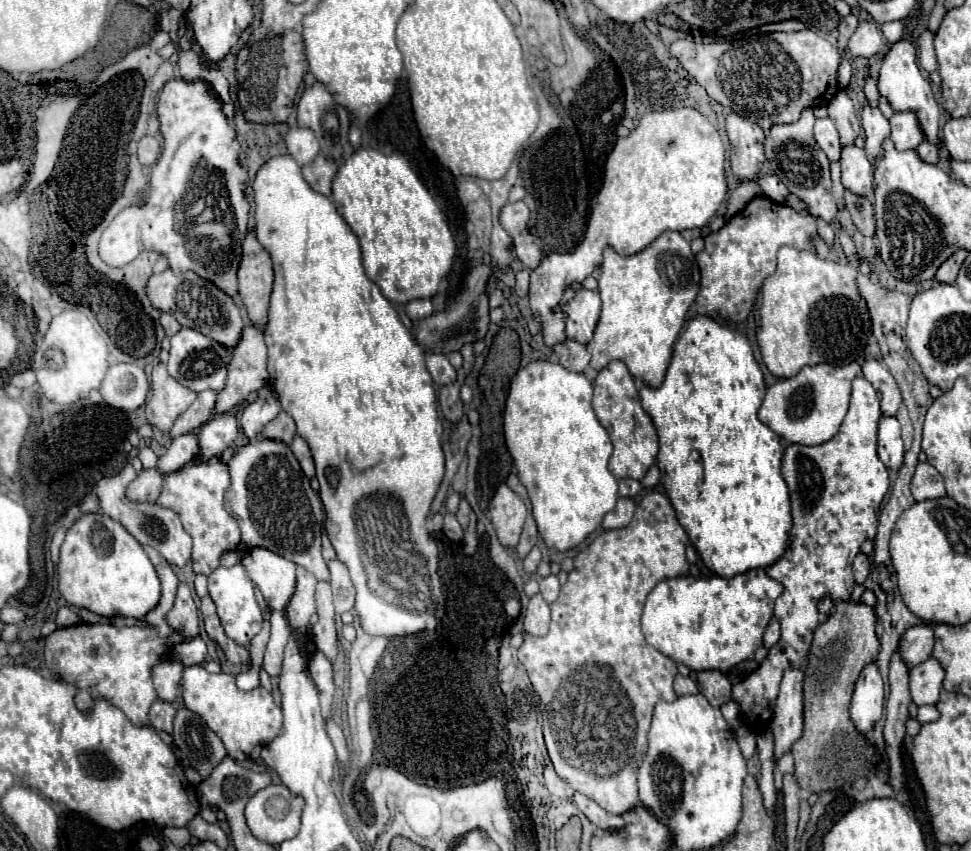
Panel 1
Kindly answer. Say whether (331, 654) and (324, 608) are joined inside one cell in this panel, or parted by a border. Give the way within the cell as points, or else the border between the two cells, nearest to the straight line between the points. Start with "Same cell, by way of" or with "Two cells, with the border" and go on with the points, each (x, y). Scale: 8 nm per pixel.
Same cell, by way of (327, 643)

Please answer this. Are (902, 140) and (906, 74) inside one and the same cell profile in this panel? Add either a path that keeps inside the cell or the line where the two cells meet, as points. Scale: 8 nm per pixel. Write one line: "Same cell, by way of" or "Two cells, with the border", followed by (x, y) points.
Two cells, with the border (895, 112), (915, 111), (917, 113), (917, 118), (920, 120), (921, 130), (924, 131), (925, 140)

